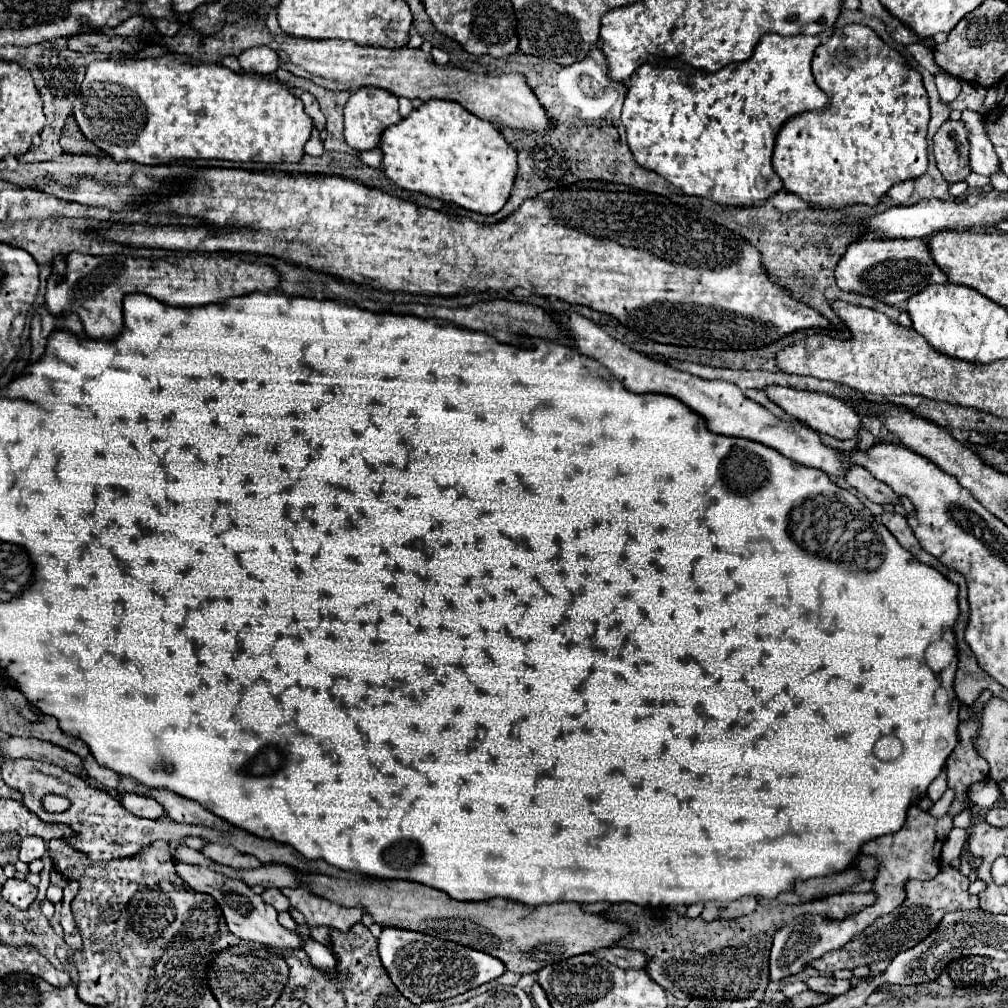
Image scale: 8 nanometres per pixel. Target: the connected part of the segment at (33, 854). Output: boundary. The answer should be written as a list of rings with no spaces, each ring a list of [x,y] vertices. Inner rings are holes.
[[[36,836],[22,838],[22,844],[20,844],[20,860],[22,862],[32,862],[36,858],[42,858],[44,852],[46,852],[46,842],[42,838],[36,838]]]

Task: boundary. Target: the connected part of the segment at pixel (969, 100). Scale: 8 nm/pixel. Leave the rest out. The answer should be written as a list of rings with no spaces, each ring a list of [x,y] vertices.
[[[964,84],[962,86],[962,92],[956,100],[952,100],[948,106],[952,110],[964,110],[964,108],[970,108],[970,110],[976,110],[980,112],[982,110],[982,100],[986,96],[986,88],[980,88],[976,84]]]

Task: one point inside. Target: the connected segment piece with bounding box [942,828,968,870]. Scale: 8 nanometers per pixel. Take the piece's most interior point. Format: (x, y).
(956, 838)

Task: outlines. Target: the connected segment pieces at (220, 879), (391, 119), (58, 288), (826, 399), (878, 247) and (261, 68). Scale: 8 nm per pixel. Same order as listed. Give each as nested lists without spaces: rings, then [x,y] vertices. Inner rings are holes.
[[[176,862],[176,872],[180,874],[180,878],[196,892],[206,892],[210,896],[216,898],[216,902],[220,904],[226,924],[230,928],[230,932],[234,936],[238,936],[240,940],[248,940],[248,942],[258,942],[270,948],[278,948],[278,950],[302,950],[306,940],[310,940],[310,928],[306,924],[300,924],[298,930],[286,930],[284,926],[280,926],[278,922],[278,912],[274,910],[274,906],[266,904],[256,892],[252,892],[252,888],[248,888],[244,882],[240,880],[232,880],[226,878],[214,870],[208,868],[198,868],[198,866],[188,866],[188,864],[180,864]]]
[[[364,86],[364,88],[358,88],[356,92],[352,92],[352,96],[348,98],[348,102],[344,106],[344,138],[358,152],[372,150],[378,146],[380,134],[388,126],[398,124],[400,120],[402,120],[402,116],[398,112],[398,98],[394,94],[390,94],[388,90],[382,90],[382,88]]]
[[[70,252],[66,256],[66,274],[62,278],[58,278],[56,274],[50,274],[48,278],[46,310],[76,312],[80,316],[80,322],[88,338],[112,340],[120,334],[122,324],[106,324],[106,320],[118,322],[122,318],[122,298],[126,294],[138,292],[140,284],[144,284],[146,278],[154,278],[150,270],[156,264],[148,260],[150,258],[126,258],[124,255],[93,256]]]
[[[768,386],[766,388],[766,394],[768,398],[778,404],[784,412],[788,412],[790,416],[806,422],[812,430],[816,432],[822,432],[822,434],[828,434],[828,436],[834,436],[838,440],[852,440],[852,438],[860,438],[860,430],[862,430],[862,420],[860,420],[860,414],[850,406],[850,404],[844,404],[842,400],[838,398],[832,398],[832,396],[826,396],[826,394],[820,394],[820,392],[800,392],[800,390],[794,390],[794,388],[784,388],[784,386]]]
[[[858,240],[848,246],[840,262],[836,264],[836,284],[844,292],[878,298],[880,302],[898,306],[910,296],[918,294],[930,284],[946,282],[940,270],[932,270],[932,256],[926,248],[926,240]]]
[[[258,46],[254,50],[244,50],[240,56],[240,66],[244,72],[254,74],[274,74],[278,70],[278,54],[266,46]]]

